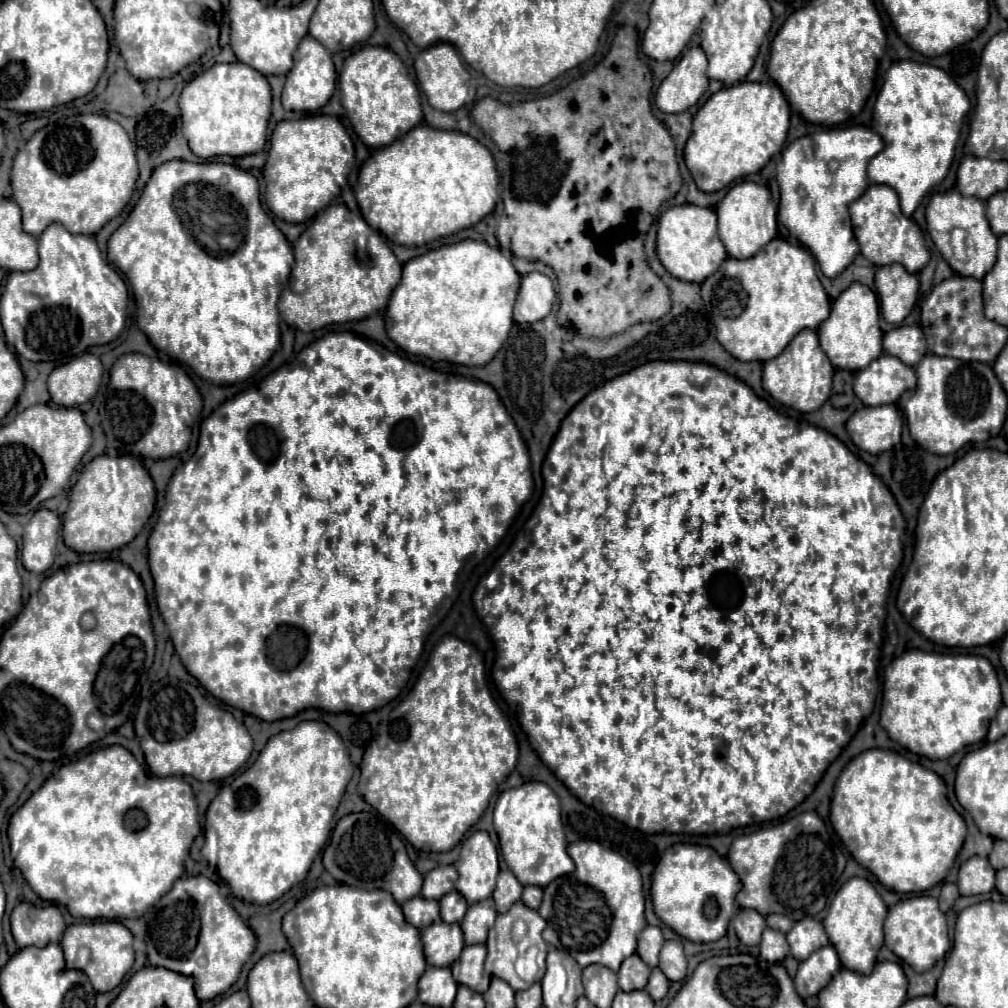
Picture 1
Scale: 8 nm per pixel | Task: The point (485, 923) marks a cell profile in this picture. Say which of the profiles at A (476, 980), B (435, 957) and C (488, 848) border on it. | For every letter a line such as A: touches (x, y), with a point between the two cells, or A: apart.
A: touches (476, 943)
B: touches (462, 934)
C: touches (479, 901)

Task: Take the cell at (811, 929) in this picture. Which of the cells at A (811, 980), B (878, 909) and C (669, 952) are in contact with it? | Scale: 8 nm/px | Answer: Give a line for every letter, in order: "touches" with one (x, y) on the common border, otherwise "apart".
A: touches (814, 951)
B: touches (825, 932)
C: apart

